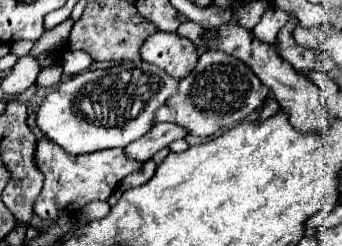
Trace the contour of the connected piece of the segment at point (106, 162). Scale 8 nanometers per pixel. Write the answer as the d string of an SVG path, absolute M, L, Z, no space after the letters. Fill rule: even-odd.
M50 140L38 142L36 164L46 178L44 178L44 188L40 196L36 198L34 212L48 222L56 222L60 216L68 216L74 210L80 210L94 200L108 200L124 176L142 170L142 162L134 162L132 158L126 158L126 152L122 148L110 148L110 150L98 150L94 154L72 156L72 154L66 154L62 146Z

